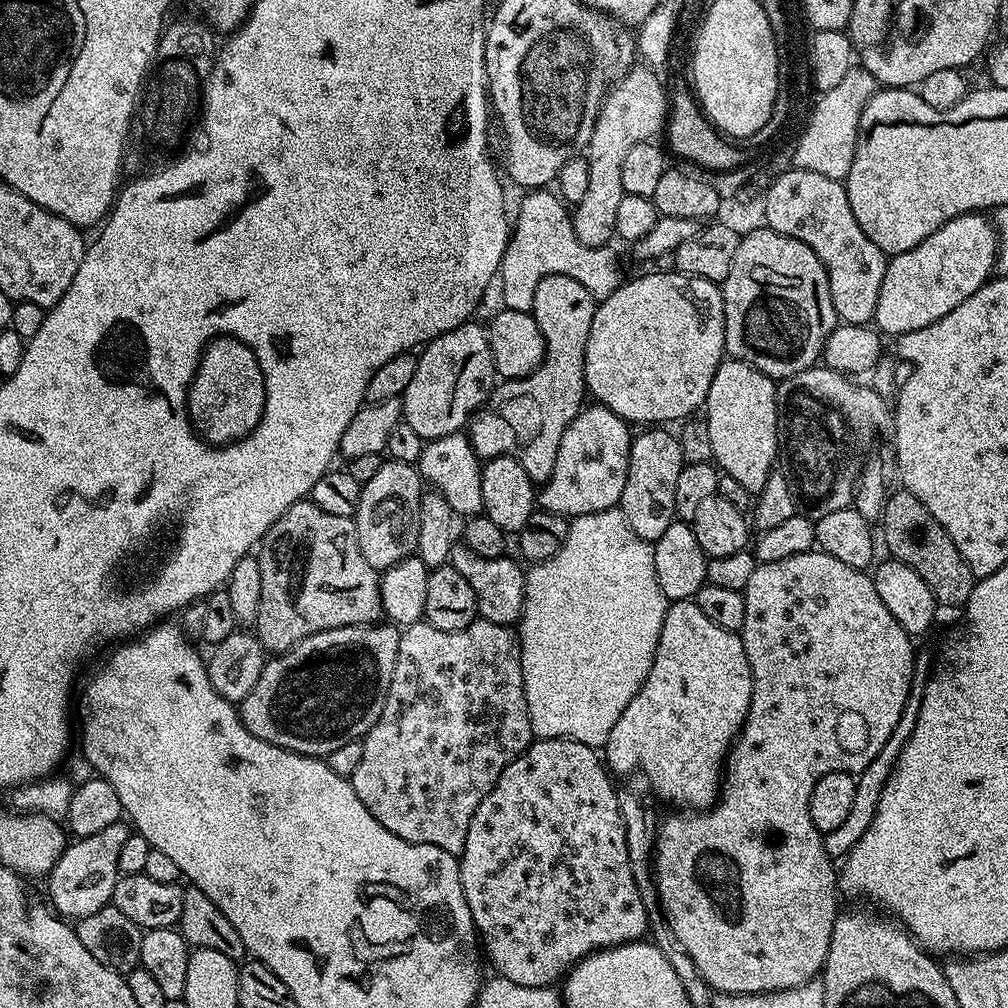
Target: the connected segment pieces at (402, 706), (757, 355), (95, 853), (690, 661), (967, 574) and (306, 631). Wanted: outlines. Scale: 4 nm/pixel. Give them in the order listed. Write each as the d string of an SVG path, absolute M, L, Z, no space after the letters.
M478 618L462 630L447 632L438 630L433 624L427 622L409 624L400 634L394 662L394 678L390 678L386 706L382 706L382 714L378 718L378 722L374 722L368 735L363 737L362 762L358 765L358 770L354 770L350 779L358 798L362 798L362 806L366 806L366 810L370 810L370 814L374 818L378 818L378 822L382 822L382 826L386 826L386 830L390 830L390 834L398 834L398 838L402 838L406 842L438 846L438 850L446 850L452 856L459 858L464 853L466 834L470 830L474 810L478 810L482 798L486 798L486 794L490 794L490 790L494 786L494 782L498 782L502 770L506 770L506 766L510 766L510 762L514 762L514 758L521 756L533 739L530 714L526 706L520 641L517 633L509 625L495 624L489 620Z
M763 226L753 232L741 235L738 254L734 254L734 262L730 262L730 274L726 274L726 278L722 282L722 291L724 293L725 353L727 353L727 355L733 360L741 360L750 366L754 366L758 370L762 370L762 374L771 376L772 379L777 382L790 378L802 370L813 367L813 365L821 359L826 338L832 333L832 329L835 328L838 323L836 319L836 311L834 310L834 302L830 302L828 275L822 266L822 262L818 258L818 254L814 254L814 250L810 250L810 246L806 246L802 242L798 242L786 234L778 234L773 228L767 226Z
M121 822L106 826L106 830L101 830L98 834L73 839L65 847L64 853L46 877L49 896L47 899L61 917L89 916L94 914L94 910L102 910L110 903L116 881L121 877L118 870L118 853L122 851L122 845L126 843L128 835L129 825Z
M695 599L671 601L668 613L664 615L662 634L650 674L638 694L634 694L630 706L622 710L622 718L614 722L614 730L610 730L610 738L602 749L603 759L617 777L642 774L643 779L651 784L653 793L676 804L672 806L677 809L707 810L718 799L722 769L736 737L744 727L751 697L752 671L739 635L722 630L722 626L714 626L714 622L698 610Z
M897 490L887 497L884 512L878 521L878 532L884 535L887 555L915 570L922 582L930 586L937 605L959 609L967 604L977 577L973 576L970 566L966 566L966 558L958 554L958 546L950 542L950 534L938 526L938 518L934 518L934 514L930 514L930 510L914 498L914 494Z
M302 499L290 506L286 514L282 514L282 518L274 522L274 526L270 526L258 545L258 559L262 570L262 602L258 602L254 634L265 653L288 652L307 636L313 636L322 630L374 624L384 616L380 576L377 569L372 568L366 558L362 558L353 517L326 514L326 510L313 504L311 499Z

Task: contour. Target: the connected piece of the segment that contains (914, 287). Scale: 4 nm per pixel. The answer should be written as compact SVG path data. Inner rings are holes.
M968 212L934 230L914 250L891 257L882 290L878 290L875 327L885 337L895 338L946 318L958 302L966 302L970 294L988 283L996 266L996 241L993 221L987 215Z

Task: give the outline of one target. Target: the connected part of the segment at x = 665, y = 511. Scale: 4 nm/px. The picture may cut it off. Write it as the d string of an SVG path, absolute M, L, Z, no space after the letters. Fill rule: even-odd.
M648 430L645 436L637 435L633 439L626 486L618 505L634 534L649 542L662 538L666 526L677 519L674 489L678 487L678 474L682 474L685 466L679 439L664 431L668 430Z

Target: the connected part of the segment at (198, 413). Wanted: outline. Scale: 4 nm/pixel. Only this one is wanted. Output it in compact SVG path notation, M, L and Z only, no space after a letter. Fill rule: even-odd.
M217 336L210 340L188 385L188 418L197 436L209 446L243 440L258 426L265 398L264 375L252 351L232 336Z

